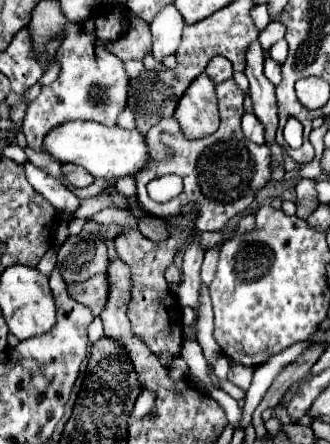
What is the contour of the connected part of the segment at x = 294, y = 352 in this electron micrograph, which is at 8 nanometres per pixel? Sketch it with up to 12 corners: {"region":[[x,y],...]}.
{"region":[[298,342],[254,370],[246,392],[242,426],[248,426],[262,396],[310,342]]}

